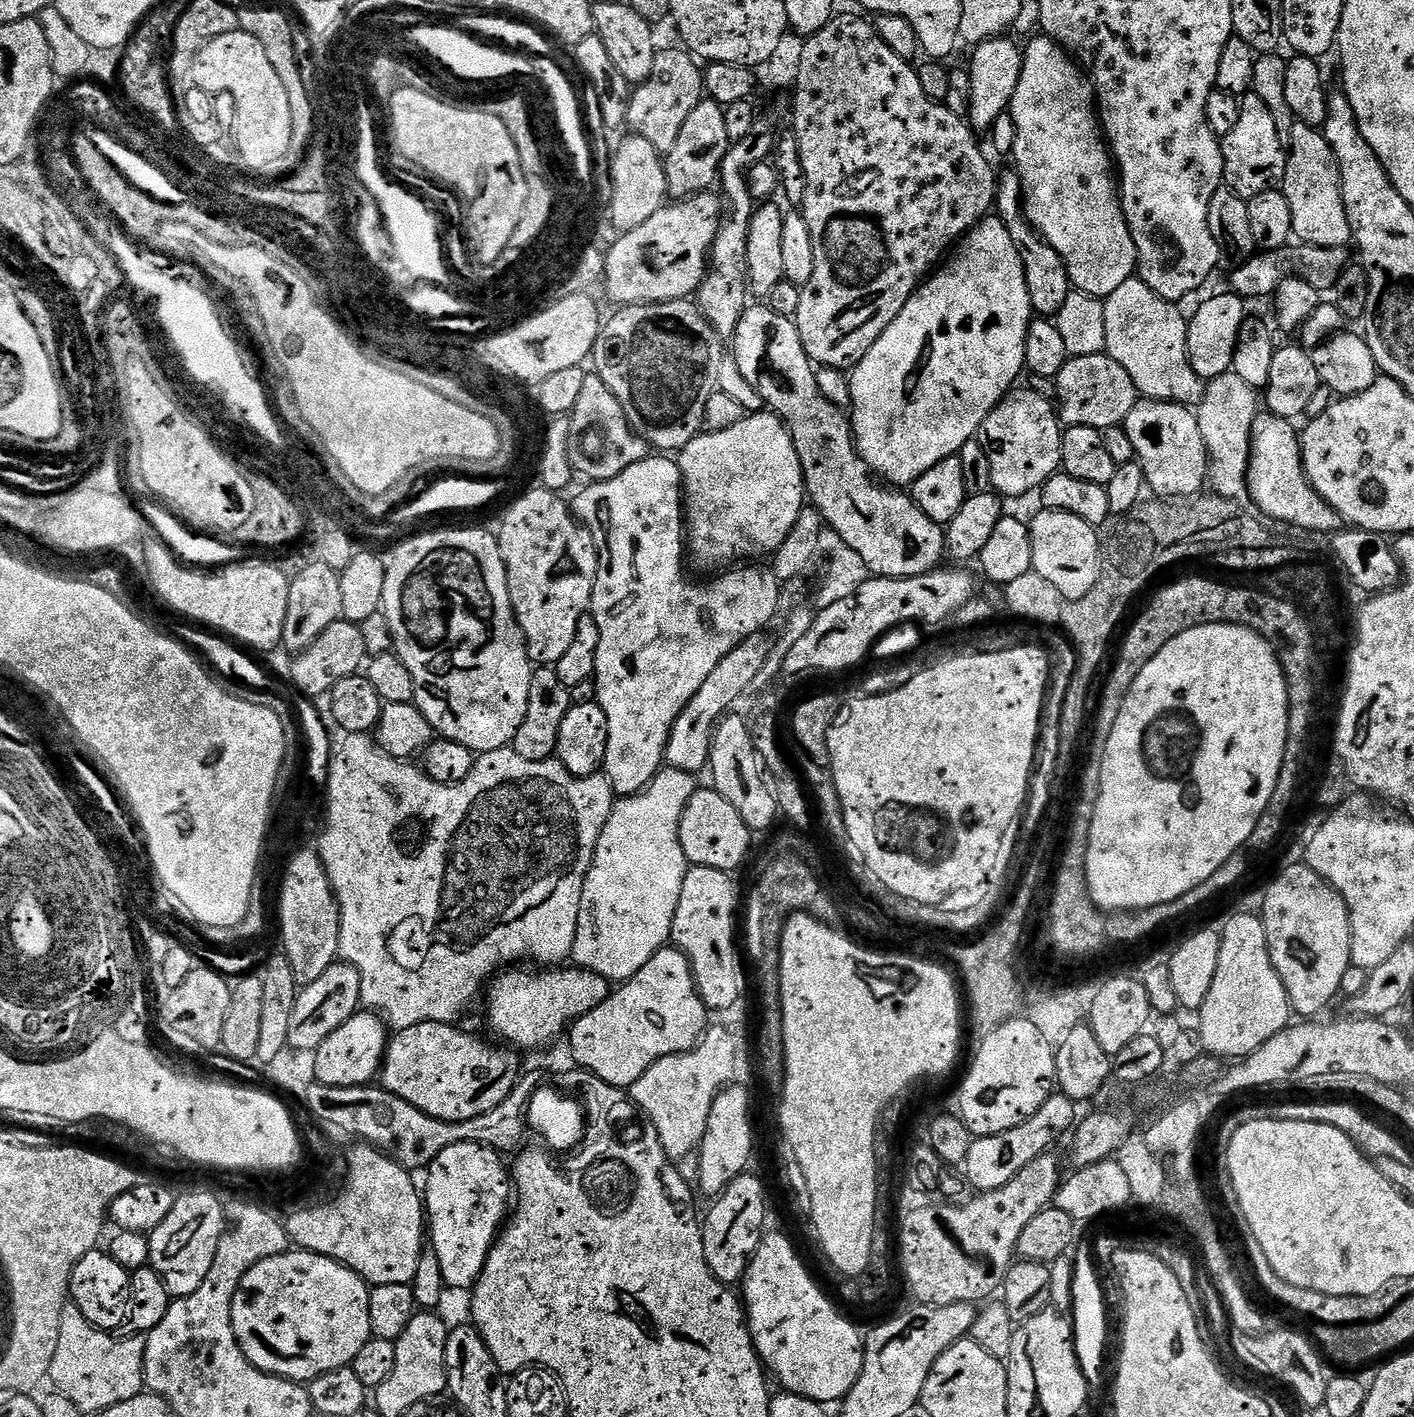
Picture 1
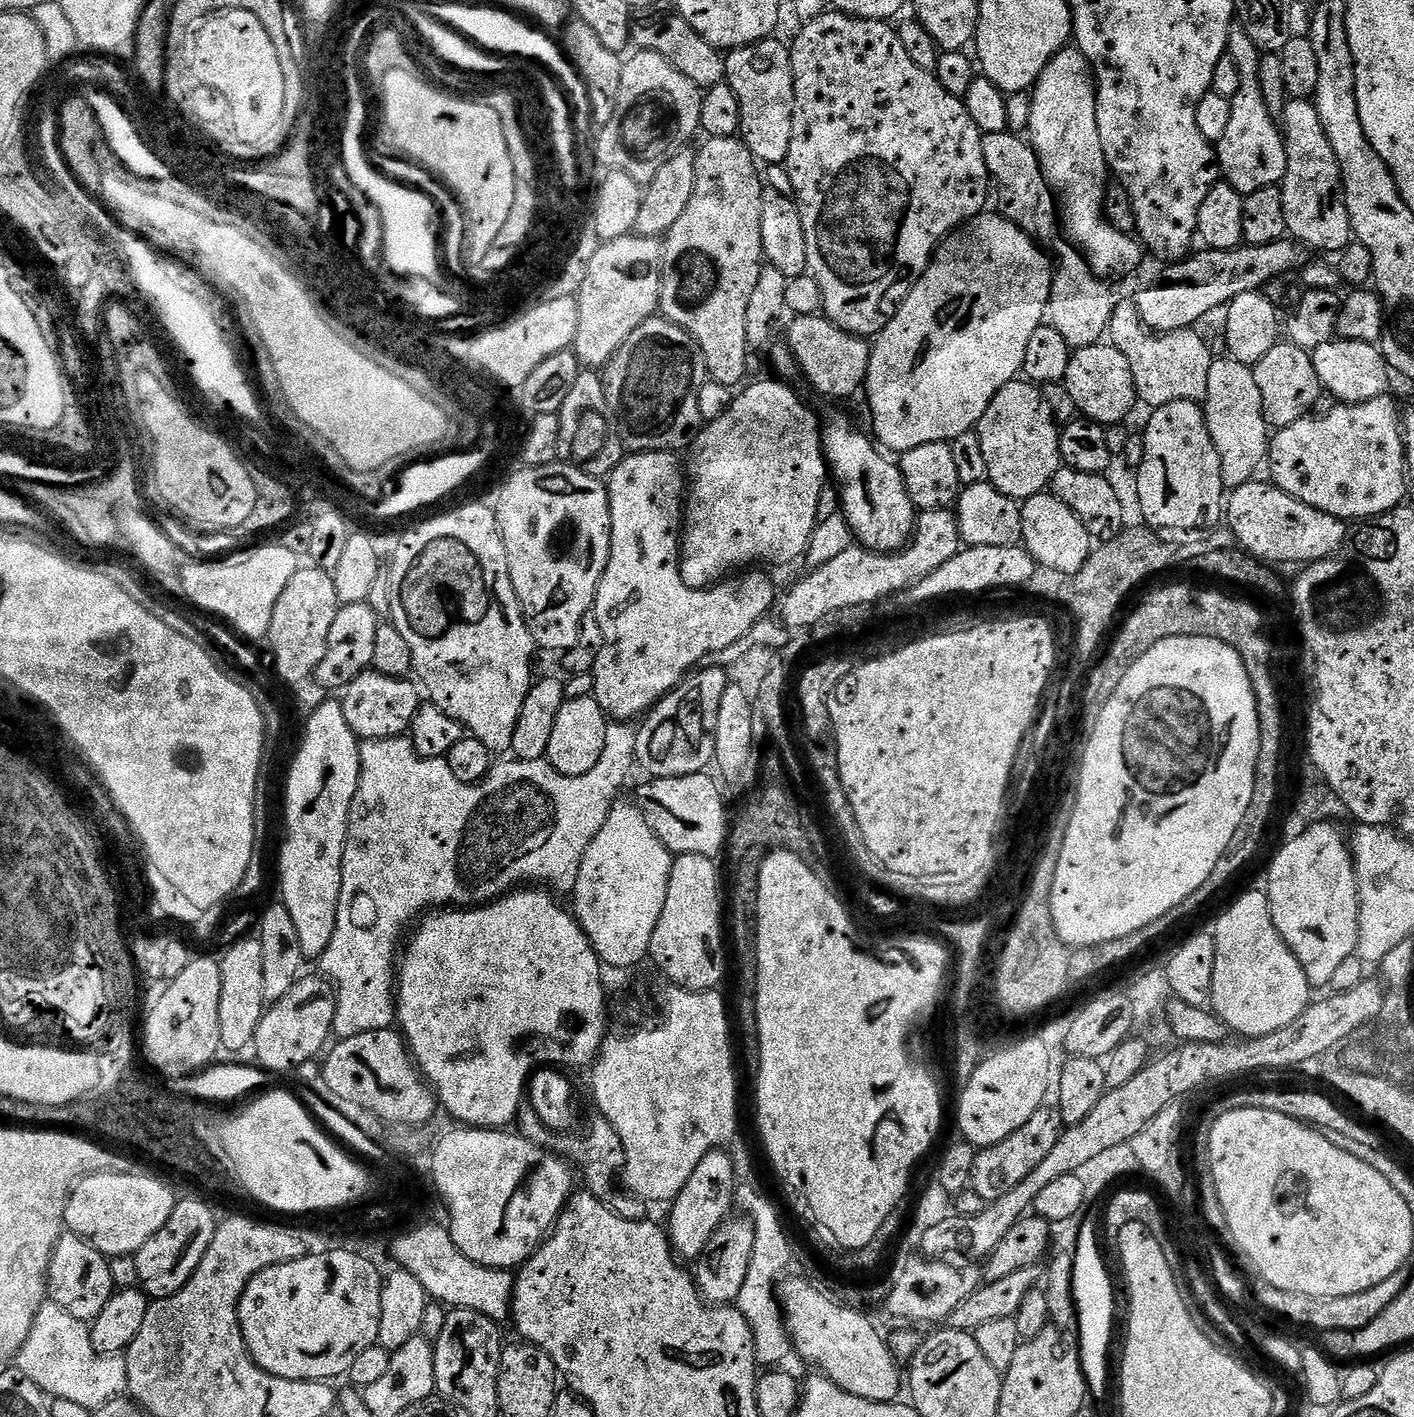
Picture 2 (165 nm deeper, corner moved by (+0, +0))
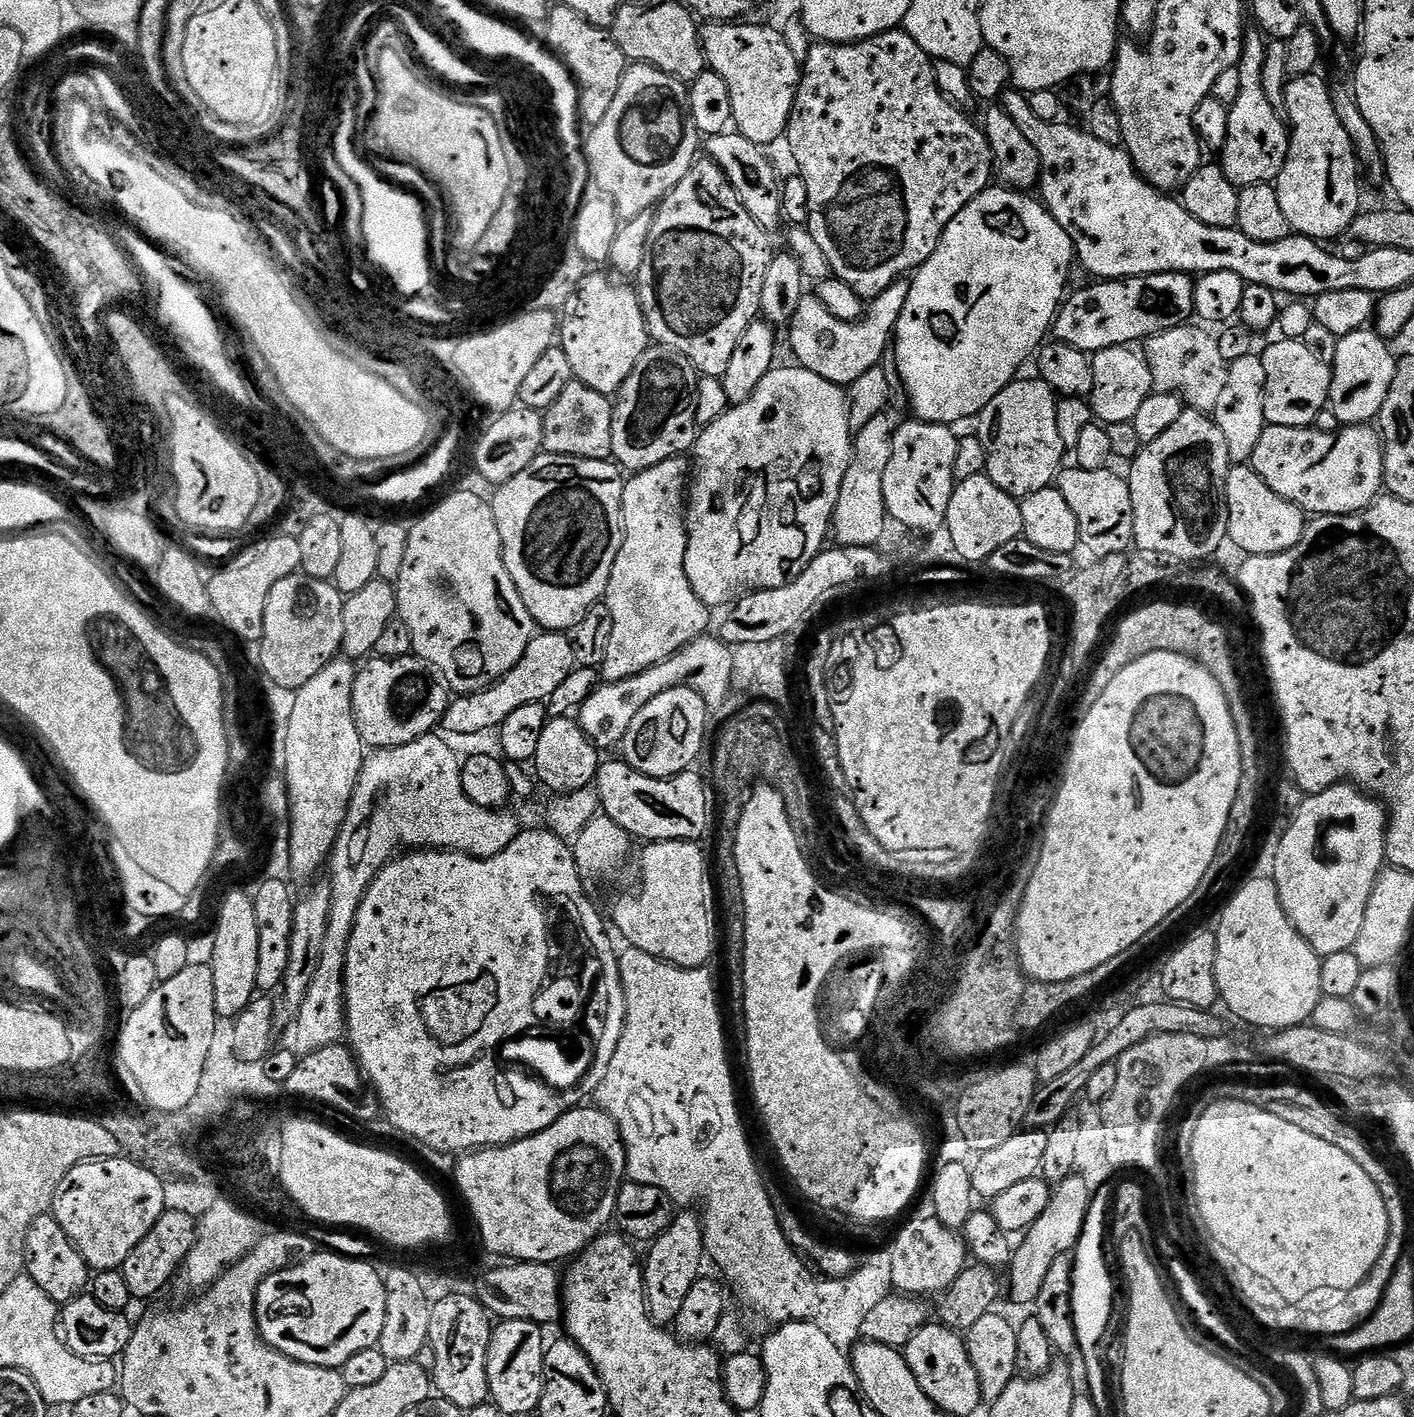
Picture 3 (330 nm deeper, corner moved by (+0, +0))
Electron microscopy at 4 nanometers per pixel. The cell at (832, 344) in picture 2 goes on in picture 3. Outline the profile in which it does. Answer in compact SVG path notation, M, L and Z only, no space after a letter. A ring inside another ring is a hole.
M901 278L896 280L881 296L877 296L874 302L867 305L866 314L858 320L834 318L834 314L830 314L830 310L826 310L826 306L822 306L822 302L815 294L803 296L798 302L798 310L794 314L790 325L792 352L796 355L795 363L814 374L822 374L822 378L841 386L849 386L856 382L862 374L881 365L884 360L882 359L884 351L887 348L889 351L890 345L893 343L896 323L902 314L902 306L906 306L906 298L910 298L911 285L911 279Z

